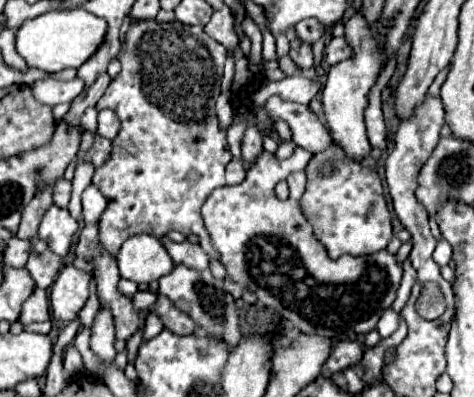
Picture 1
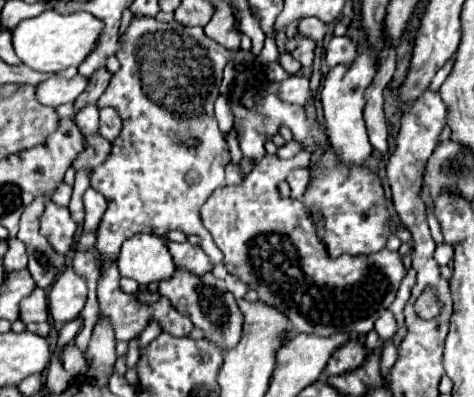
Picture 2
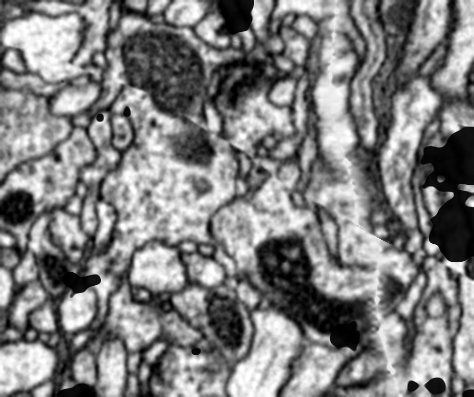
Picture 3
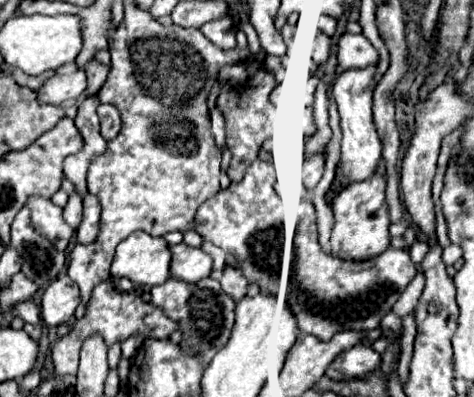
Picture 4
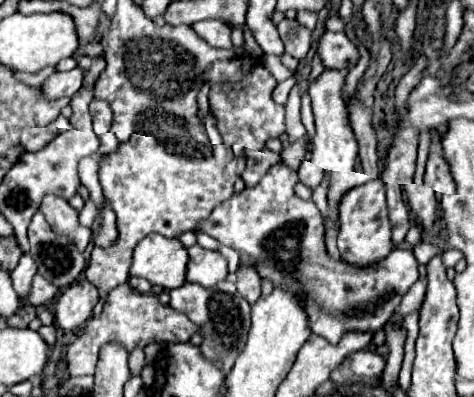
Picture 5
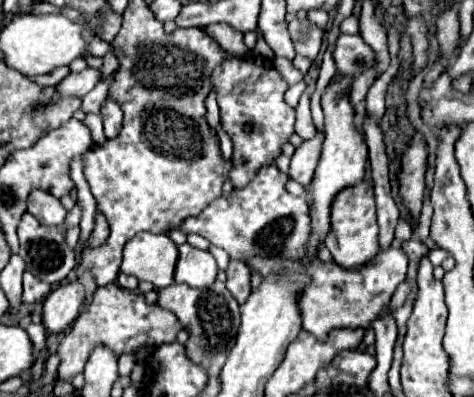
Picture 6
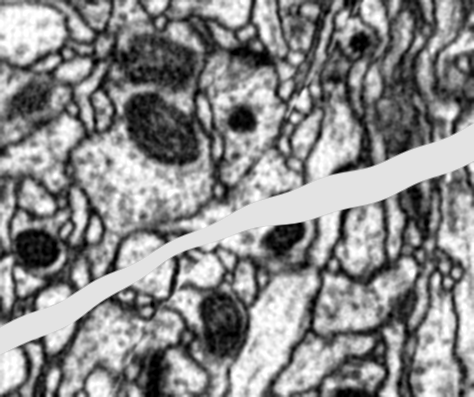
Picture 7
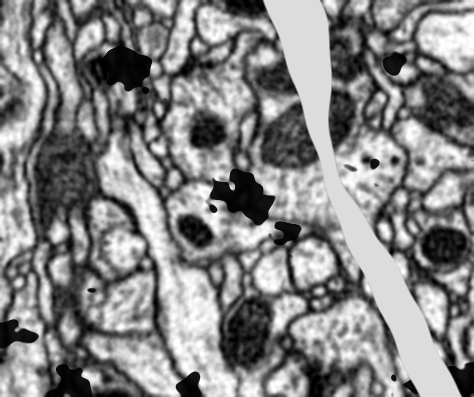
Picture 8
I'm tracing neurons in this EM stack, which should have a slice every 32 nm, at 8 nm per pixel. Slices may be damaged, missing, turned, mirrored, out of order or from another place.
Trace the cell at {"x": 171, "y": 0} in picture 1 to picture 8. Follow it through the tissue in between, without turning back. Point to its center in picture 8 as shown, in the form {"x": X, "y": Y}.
{"x": 333, "y": 2}

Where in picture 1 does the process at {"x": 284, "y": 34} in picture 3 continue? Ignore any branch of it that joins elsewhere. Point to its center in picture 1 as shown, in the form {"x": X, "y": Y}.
{"x": 304, "y": 56}

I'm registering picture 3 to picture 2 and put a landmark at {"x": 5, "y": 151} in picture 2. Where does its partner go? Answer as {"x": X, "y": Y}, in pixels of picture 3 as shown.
{"x": 16, "y": 161}

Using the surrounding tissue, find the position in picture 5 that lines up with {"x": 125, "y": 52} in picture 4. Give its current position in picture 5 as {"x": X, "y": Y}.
{"x": 118, "y": 50}

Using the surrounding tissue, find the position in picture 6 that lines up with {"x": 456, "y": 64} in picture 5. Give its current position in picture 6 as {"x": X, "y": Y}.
{"x": 467, "y": 66}

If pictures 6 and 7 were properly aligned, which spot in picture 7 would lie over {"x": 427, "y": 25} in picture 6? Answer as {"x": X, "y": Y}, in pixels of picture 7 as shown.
{"x": 425, "y": 2}

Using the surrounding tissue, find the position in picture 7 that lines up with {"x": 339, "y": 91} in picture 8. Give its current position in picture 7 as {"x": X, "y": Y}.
{"x": 141, "y": 92}

